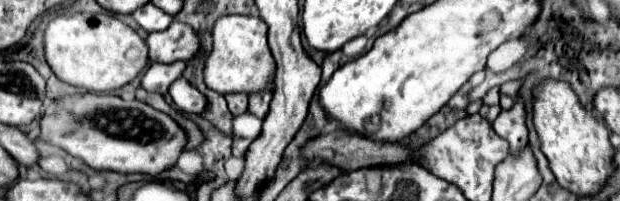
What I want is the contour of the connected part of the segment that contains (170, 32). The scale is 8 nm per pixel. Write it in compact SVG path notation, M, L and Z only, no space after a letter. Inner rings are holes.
M173 24L163 32L151 32L147 38L149 56L157 58L157 62L177 62L191 60L195 52L199 52L199 38L189 24Z

